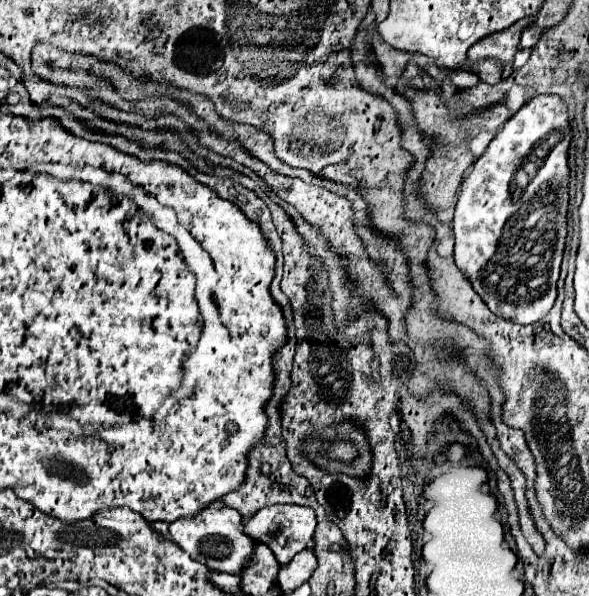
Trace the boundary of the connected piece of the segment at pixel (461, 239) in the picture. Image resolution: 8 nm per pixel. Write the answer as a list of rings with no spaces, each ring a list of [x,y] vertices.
[[[536,95],[502,125],[460,185],[452,221],[452,231],[456,237],[456,267],[464,271],[464,277],[472,283],[472,289],[480,295],[480,299],[484,299],[492,313],[518,325],[532,325],[544,319],[558,295],[556,285],[568,235],[566,215],[570,199],[570,141],[572,129],[566,101],[560,95]]]

